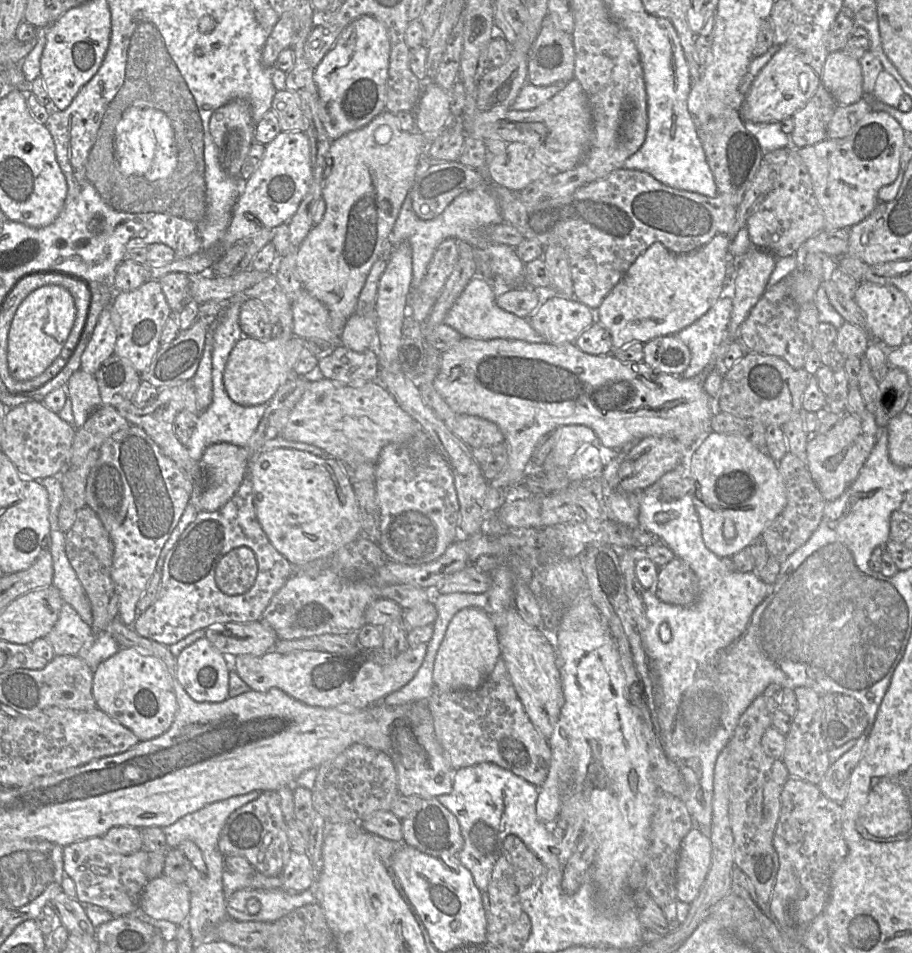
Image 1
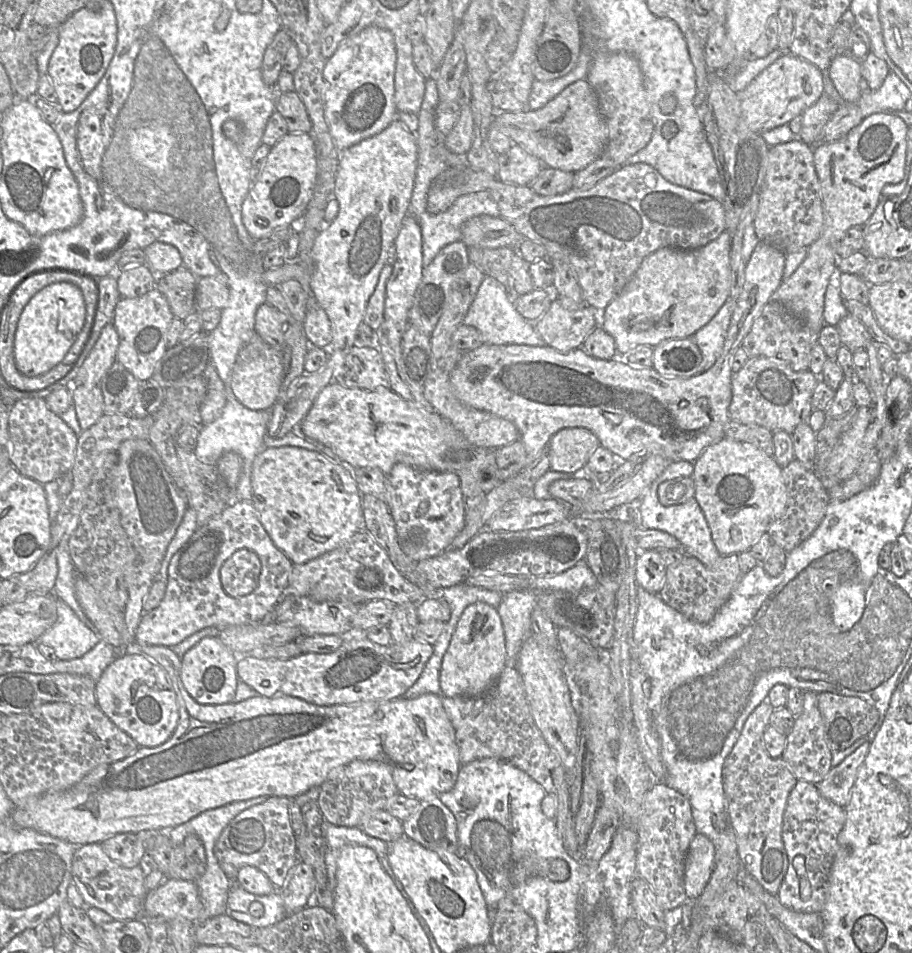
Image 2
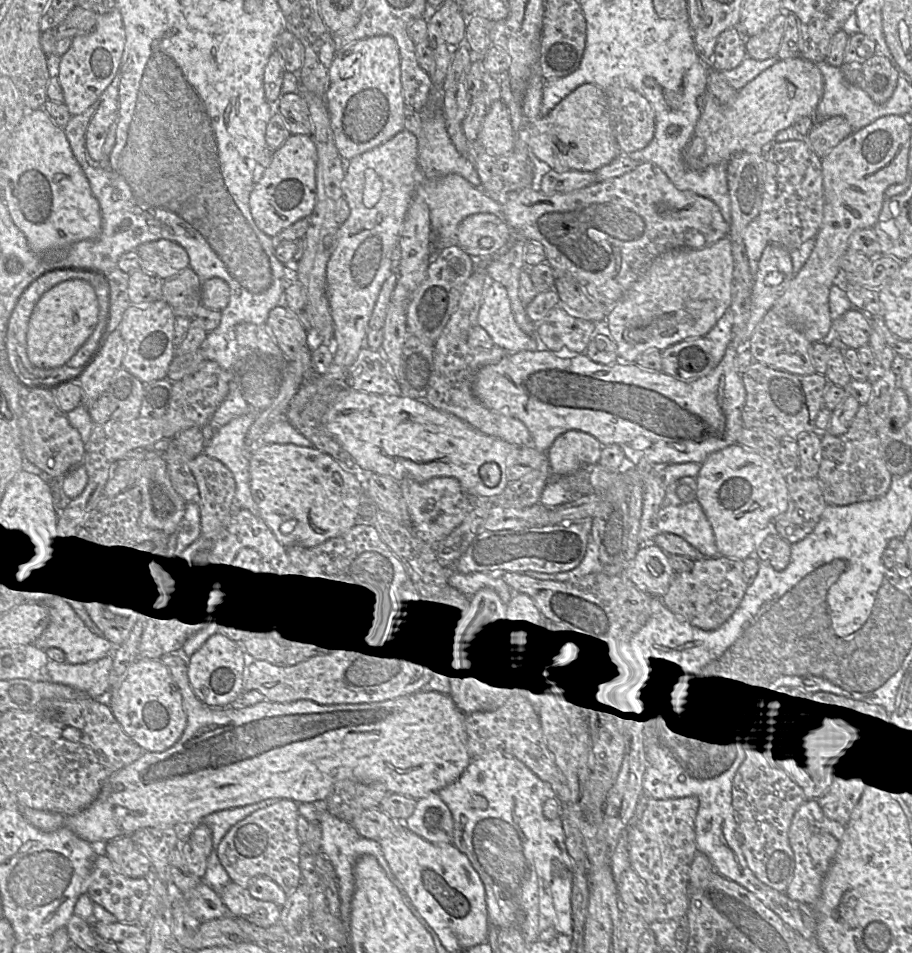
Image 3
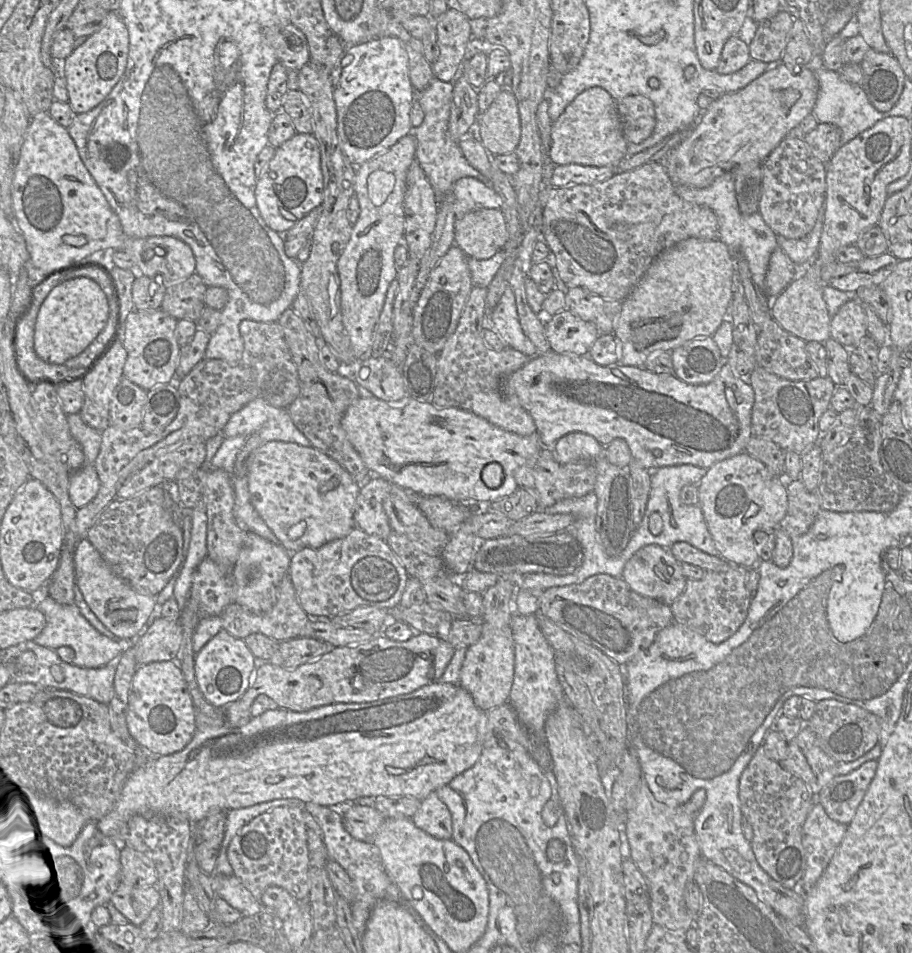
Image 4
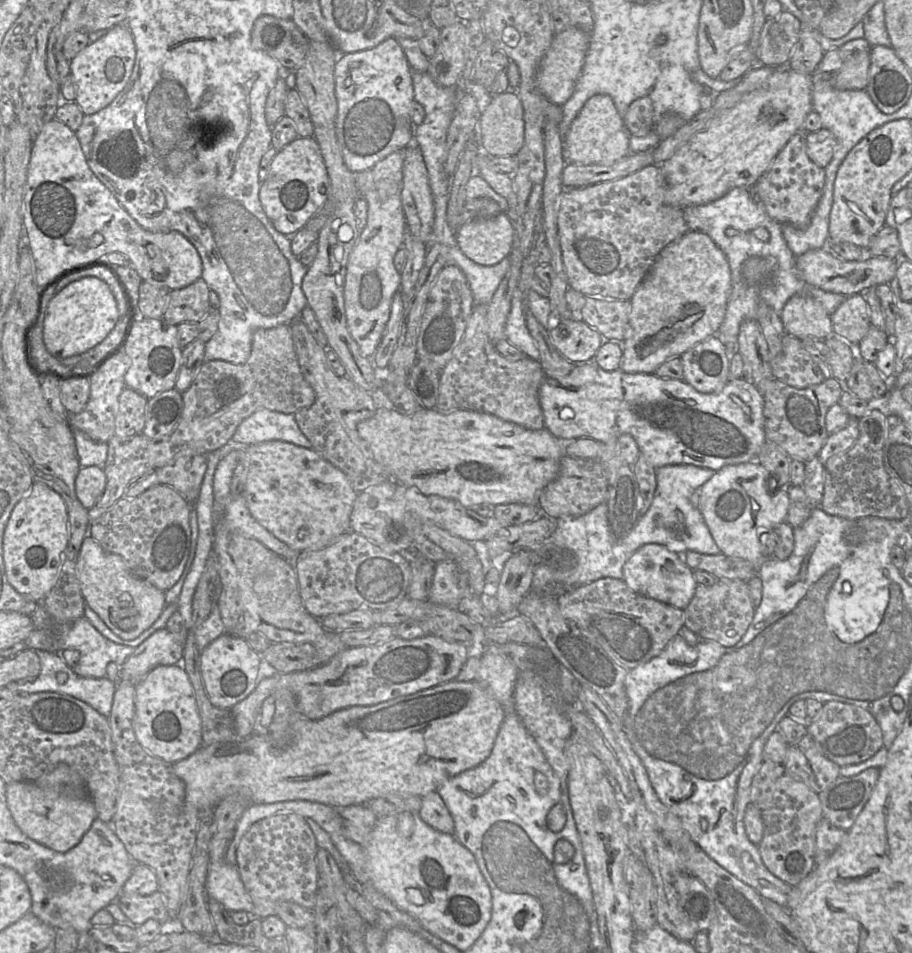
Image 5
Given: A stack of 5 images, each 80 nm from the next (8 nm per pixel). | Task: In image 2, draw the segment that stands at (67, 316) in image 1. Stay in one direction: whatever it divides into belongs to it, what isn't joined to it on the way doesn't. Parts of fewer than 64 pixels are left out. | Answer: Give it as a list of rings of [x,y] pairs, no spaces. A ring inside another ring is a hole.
[[[60,281],[37,292],[19,318],[14,357],[17,369],[28,377],[40,376],[61,363],[82,330],[86,317],[83,293],[75,283]]]

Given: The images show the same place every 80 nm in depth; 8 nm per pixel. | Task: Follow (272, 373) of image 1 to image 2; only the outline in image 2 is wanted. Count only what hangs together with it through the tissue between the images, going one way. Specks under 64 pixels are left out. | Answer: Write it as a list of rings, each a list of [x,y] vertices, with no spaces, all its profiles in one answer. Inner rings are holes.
[[[259,335],[244,345],[238,352],[232,369],[230,386],[237,400],[251,410],[271,409],[277,401],[283,382],[284,366],[282,355]]]

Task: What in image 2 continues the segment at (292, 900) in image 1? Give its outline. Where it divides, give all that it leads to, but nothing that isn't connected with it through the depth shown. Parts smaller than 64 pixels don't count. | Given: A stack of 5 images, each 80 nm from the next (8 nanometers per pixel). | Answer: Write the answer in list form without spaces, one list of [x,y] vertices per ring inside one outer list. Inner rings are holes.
[[[274,891],[269,895],[255,895],[257,900],[264,907],[264,914],[259,917],[252,917],[248,913],[227,910],[227,914],[235,920],[241,921],[253,927],[266,928],[284,919],[288,914],[283,898],[279,891]]]

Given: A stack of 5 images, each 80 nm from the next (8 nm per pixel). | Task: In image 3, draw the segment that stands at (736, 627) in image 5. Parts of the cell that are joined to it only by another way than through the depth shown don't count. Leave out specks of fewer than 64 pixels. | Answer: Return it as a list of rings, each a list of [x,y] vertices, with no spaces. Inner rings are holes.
[[[724,556],[704,558],[694,561],[692,570],[677,572],[661,600],[670,611],[692,626],[713,631],[724,624],[737,610],[748,586],[744,579],[742,560]]]

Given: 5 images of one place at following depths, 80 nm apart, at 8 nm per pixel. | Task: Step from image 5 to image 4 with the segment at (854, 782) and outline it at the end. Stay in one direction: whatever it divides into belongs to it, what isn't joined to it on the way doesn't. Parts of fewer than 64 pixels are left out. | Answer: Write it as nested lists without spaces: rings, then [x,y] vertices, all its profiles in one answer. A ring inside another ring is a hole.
[[[870,760],[863,763],[859,768],[844,775],[835,776],[816,796],[830,818],[848,825],[853,819],[855,812],[863,800],[863,797],[873,780],[877,769],[877,761]]]

